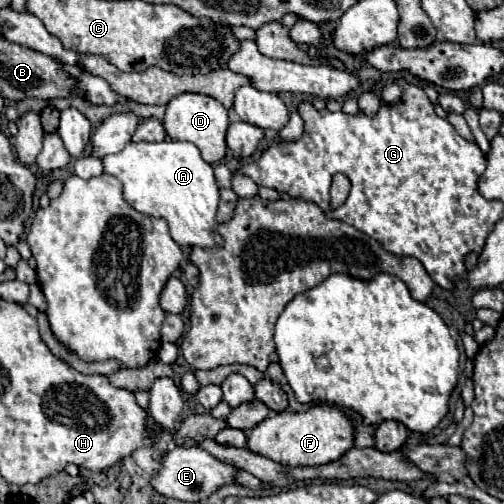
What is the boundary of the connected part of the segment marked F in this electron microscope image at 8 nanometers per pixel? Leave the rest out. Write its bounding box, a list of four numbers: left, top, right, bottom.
[246,404,354,466]

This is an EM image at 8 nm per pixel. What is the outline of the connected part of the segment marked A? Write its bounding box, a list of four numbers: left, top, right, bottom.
[102,142,222,248]

